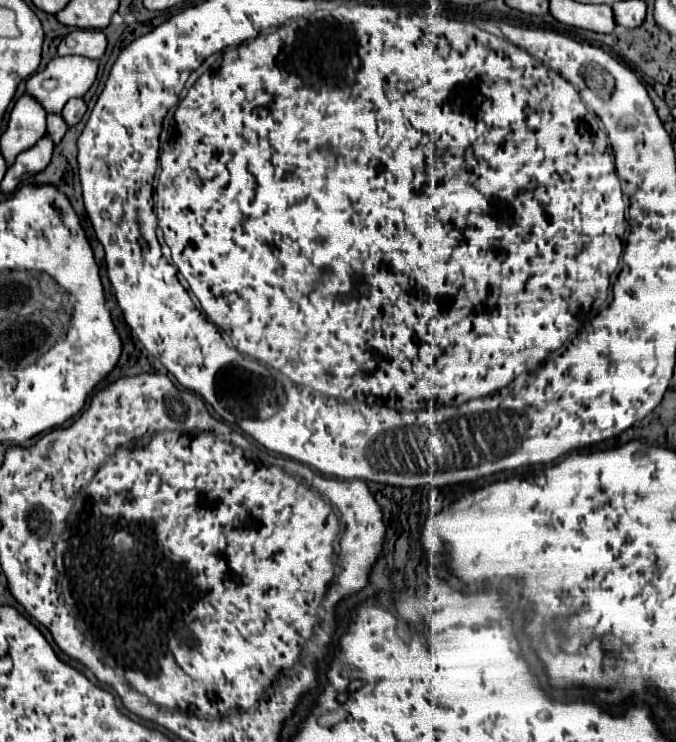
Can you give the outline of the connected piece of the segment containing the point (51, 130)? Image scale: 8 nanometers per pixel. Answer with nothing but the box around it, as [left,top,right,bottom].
[46,113,68,143]

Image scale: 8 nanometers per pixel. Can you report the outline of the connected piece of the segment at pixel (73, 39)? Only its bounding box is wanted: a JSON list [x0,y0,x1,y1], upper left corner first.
[58,29,106,59]

